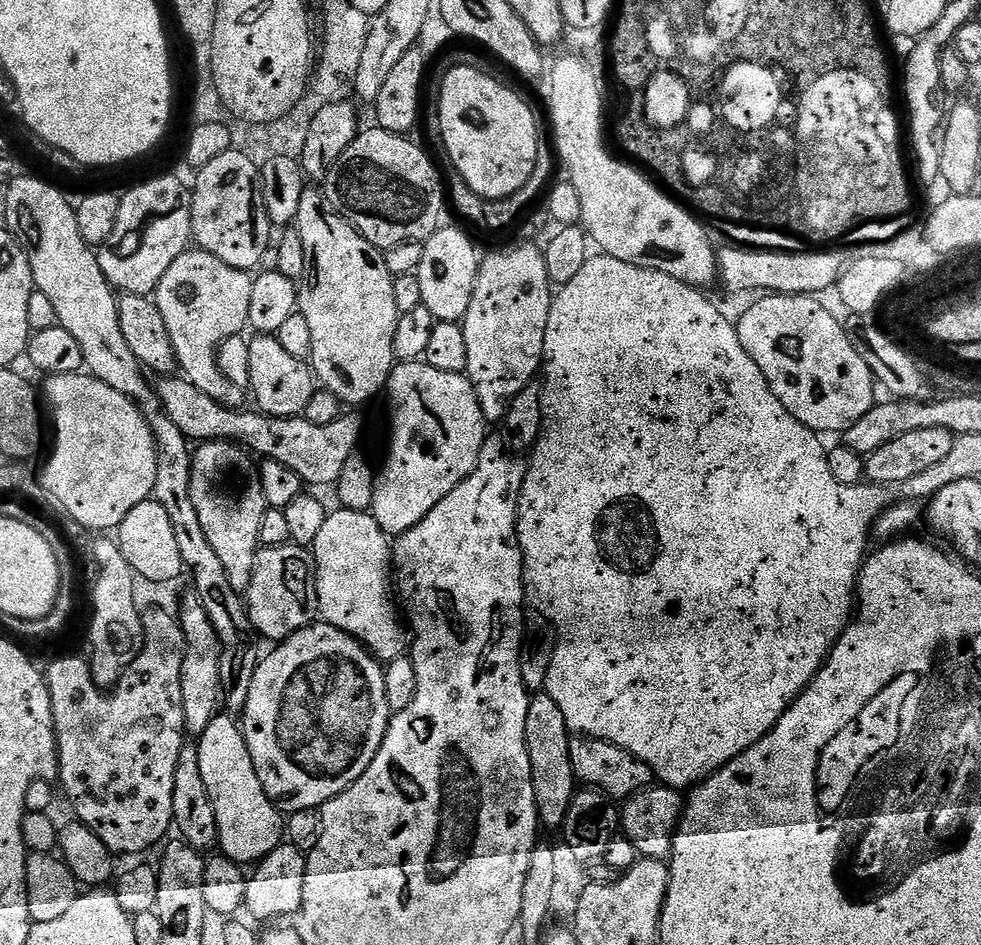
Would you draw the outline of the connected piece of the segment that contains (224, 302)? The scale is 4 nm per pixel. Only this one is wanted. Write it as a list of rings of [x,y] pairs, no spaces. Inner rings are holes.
[[[189,250],[172,263],[170,270],[166,270],[154,293],[183,379],[227,408],[243,409],[246,392],[222,374],[216,355],[221,342],[241,335],[248,328],[252,282],[249,273],[226,266],[222,258],[214,258],[209,252]]]

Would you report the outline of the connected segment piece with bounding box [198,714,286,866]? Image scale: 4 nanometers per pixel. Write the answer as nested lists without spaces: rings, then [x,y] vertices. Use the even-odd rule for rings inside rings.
[[[217,714],[198,737],[198,766],[202,766],[202,782],[206,782],[214,806],[219,851],[235,864],[252,866],[281,844],[286,820],[266,790],[262,790],[241,725],[231,719],[235,720],[231,715]]]

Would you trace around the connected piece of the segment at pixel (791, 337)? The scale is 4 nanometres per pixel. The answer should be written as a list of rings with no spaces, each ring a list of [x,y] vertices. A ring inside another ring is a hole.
[[[764,294],[757,304],[752,304],[736,324],[736,333],[742,342],[742,350],[758,362],[758,370],[766,378],[770,390],[798,418],[798,422],[806,425],[811,432],[837,432],[843,434],[852,424],[858,422],[877,403],[876,390],[878,384],[873,372],[862,360],[860,354],[851,344],[845,332],[845,325],[830,316],[816,301],[815,295],[782,296],[779,294]]]

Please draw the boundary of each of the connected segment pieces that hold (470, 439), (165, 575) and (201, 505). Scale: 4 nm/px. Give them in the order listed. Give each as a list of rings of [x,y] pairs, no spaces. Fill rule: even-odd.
[[[400,362],[392,369],[392,376],[388,379],[386,389],[386,397],[388,396],[388,453],[384,456],[384,465],[379,465],[378,475],[376,478],[376,489],[374,490],[374,502],[372,503],[371,515],[378,522],[378,526],[382,526],[382,530],[388,533],[389,537],[395,538],[400,536],[406,530],[410,530],[414,526],[418,526],[418,522],[422,522],[422,518],[426,518],[426,514],[430,514],[430,510],[434,510],[434,506],[438,506],[438,502],[442,502],[442,498],[446,498],[446,494],[450,494],[450,490],[454,490],[454,486],[458,486],[466,477],[476,468],[476,463],[480,457],[480,451],[484,445],[484,441],[490,435],[489,421],[484,419],[482,414],[482,406],[478,406],[478,398],[476,392],[472,389],[472,383],[465,373],[446,374],[446,370],[434,370],[434,366],[423,362]]]
[[[154,498],[144,500],[126,518],[122,518],[120,527],[115,533],[114,539],[120,546],[122,558],[132,567],[133,573],[141,581],[149,580],[152,584],[168,584],[181,575],[185,575],[186,569],[182,562],[182,554],[178,554],[178,542],[174,535],[174,526],[166,510]]]
[[[226,440],[201,443],[192,453],[190,502],[194,502],[198,523],[226,569],[230,586],[235,592],[247,593],[256,554],[261,547],[258,526],[262,526],[262,514],[269,508],[257,461],[240,445]]]

